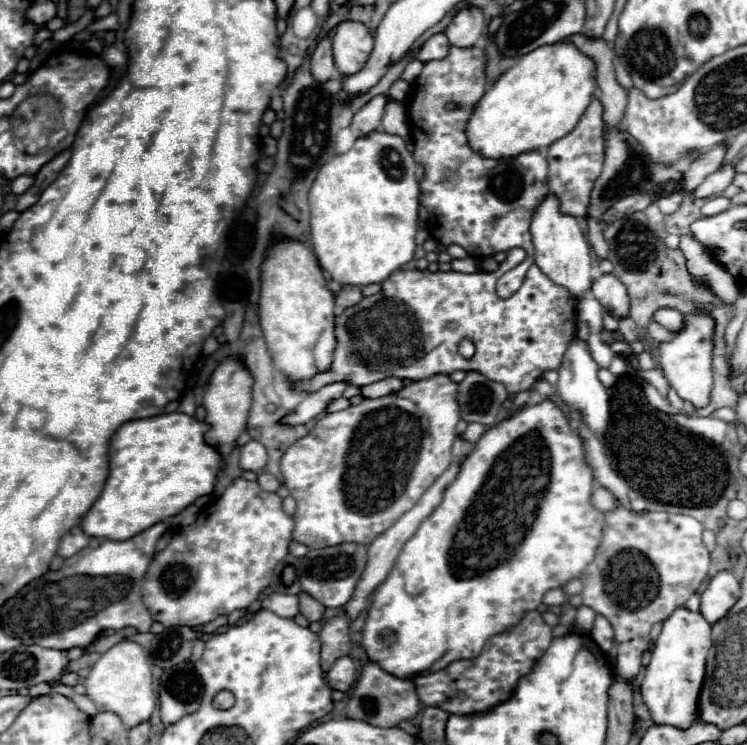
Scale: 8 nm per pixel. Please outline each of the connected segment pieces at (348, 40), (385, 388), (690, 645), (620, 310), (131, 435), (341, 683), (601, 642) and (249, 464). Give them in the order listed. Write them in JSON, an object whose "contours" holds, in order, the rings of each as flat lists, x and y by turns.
{"contours":[[[343,21,333,35,335,67,341,75,357,73,373,51,373,35,363,23]],[[387,377,387,379,381,379,373,385,367,385,363,387,361,395,363,397,385,397,385,395,391,395,391,393,397,393,405,387,405,381,403,379,397,379,397,377]],[[679,607,667,617,661,635,653,645,653,655,641,683,641,697,651,713,653,723,689,729,699,721,697,701,705,681,705,659,711,645,711,625,701,613]],[[603,275,597,281,593,281,591,293,601,303,605,313,609,313,617,319,629,317,629,307,631,307,629,293,615,275]],[[167,413,167,415,127,421,125,425,121,425,121,429,117,429,117,433,111,439,109,477,105,481,99,499,93,503,89,513,85,513,81,521,81,529,91,537,125,541,149,529,151,525,181,513,195,499,203,495,211,495,215,487,215,479,223,469,223,455,217,451,217,447,205,441,207,429,209,425,205,421,199,421,185,413]],[[339,657,327,673,327,683,331,689,349,691,355,683,355,665,351,657]],[[603,615,595,617,591,639,599,645,601,651,607,653,611,649,611,645,613,645,613,627,611,627,611,623]],[[249,441,241,447,241,459,239,467,243,471,263,471,267,463,267,449,259,441]]]}

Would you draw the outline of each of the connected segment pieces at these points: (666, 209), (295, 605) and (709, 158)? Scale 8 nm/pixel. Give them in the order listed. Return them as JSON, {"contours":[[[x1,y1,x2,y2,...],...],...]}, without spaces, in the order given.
{"contours":[[[671,193,669,197,661,197,661,201,657,201,657,205,659,205,661,213,669,215,669,213,675,213,679,209,681,201,683,201,683,193]],[[271,593,263,601,263,609,269,609,281,617,295,617,299,613,299,597,289,593]],[[723,143,711,147,709,151,699,153,687,167,687,171,683,173,683,193,693,193,711,173,715,173,717,169,721,169,723,165,723,157,725,157,727,147]]]}

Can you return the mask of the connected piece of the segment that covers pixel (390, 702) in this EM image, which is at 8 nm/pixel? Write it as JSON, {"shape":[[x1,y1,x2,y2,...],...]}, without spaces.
{"shape":[[367,663,347,701,345,717,367,721,375,727,395,727,399,721,411,719,419,711,419,697,411,679,399,679,385,673,377,663]]}

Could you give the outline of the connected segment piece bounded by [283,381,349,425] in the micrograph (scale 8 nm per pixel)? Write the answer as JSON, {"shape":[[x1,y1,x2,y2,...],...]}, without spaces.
{"shape":[[335,381,335,383,329,383,329,385,321,387,321,389,315,391,315,393,309,393,309,395,305,397,305,401,303,401,293,413,289,413,289,415,283,419,283,423,287,423,287,425,309,423,315,415,319,415,321,411,325,411,331,401,335,401,337,397,341,397,347,387,349,387,349,383,345,383,345,381]]}

